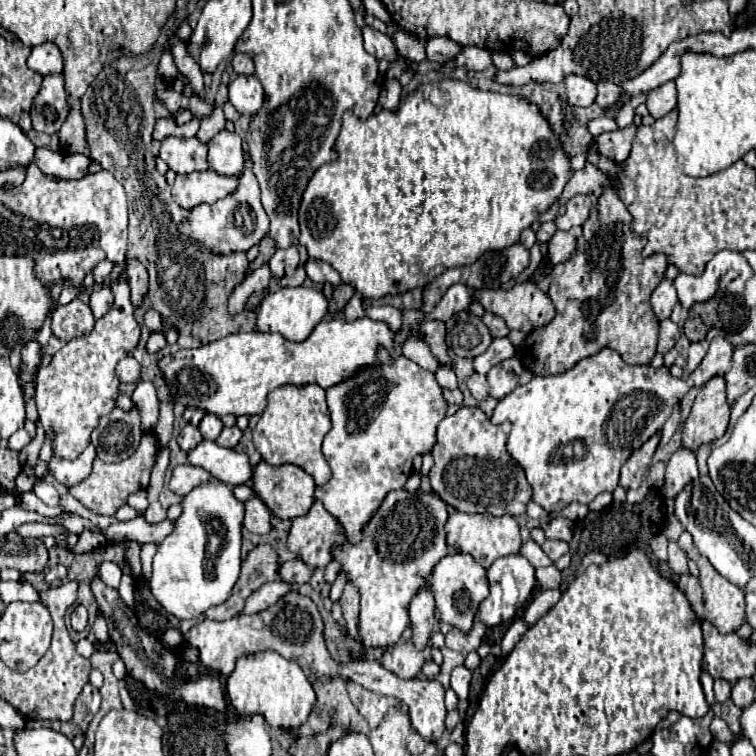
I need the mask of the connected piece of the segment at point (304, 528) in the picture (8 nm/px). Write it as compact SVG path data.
M316 501L306 515L292 521L288 549L304 563L324 569L332 561L332 547L336 545L336 539L346 541L340 521L334 519L334 515L330 515L326 507Z

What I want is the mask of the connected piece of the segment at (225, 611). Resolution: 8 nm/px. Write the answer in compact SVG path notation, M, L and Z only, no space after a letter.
M260 543L254 549L250 549L246 559L242 561L242 571L240 571L238 583L234 585L234 591L230 593L226 603L210 607L206 611L206 617L224 621L224 619L238 615L242 611L246 599L258 587L262 587L266 581L278 579L278 567L280 567L280 557L270 543Z

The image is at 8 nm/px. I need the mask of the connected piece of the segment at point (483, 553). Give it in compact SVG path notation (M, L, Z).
M454 511L450 513L450 519L446 523L446 543L454 547L456 551L470 553L482 567L490 567L496 559L506 557L506 555L516 555L520 551L522 539L520 539L520 529L518 523L512 515L502 515L494 517L490 513L460 513Z

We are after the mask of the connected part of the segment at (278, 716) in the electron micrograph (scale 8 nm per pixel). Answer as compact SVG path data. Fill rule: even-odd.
M270 649L240 657L236 661L234 671L228 677L226 691L228 691L230 703L238 713L242 715L260 713L264 715L270 727L288 727L288 729L300 727L308 719L316 701L314 689L306 679L304 671L298 667L298 663Z

